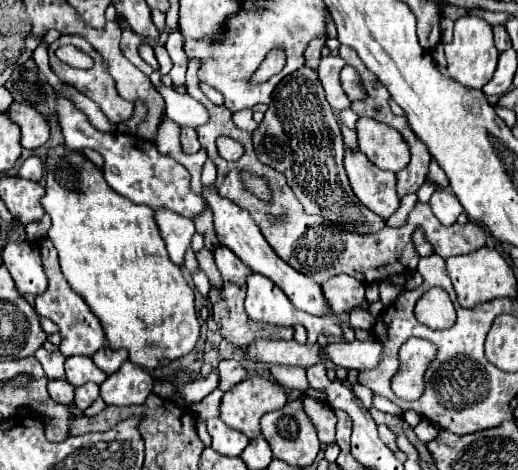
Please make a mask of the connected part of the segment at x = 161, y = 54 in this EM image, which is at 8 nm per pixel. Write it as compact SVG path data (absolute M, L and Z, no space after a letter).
M154 44L154 54L156 54L156 60L158 60L158 64L160 64L160 74L162 74L162 76L168 74L170 68L172 68L172 60L170 60L164 44Z

